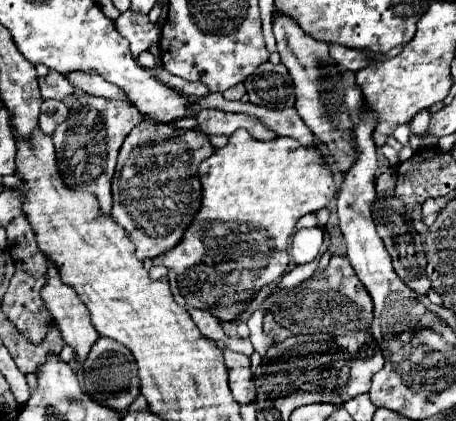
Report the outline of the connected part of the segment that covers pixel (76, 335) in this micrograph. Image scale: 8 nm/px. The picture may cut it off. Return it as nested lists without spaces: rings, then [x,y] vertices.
[[[51,260],[45,274],[45,286],[41,288],[41,298],[51,316],[57,320],[63,340],[75,350],[77,358],[83,362],[99,334],[91,324],[85,304],[77,298],[73,286],[61,282],[59,268]]]

